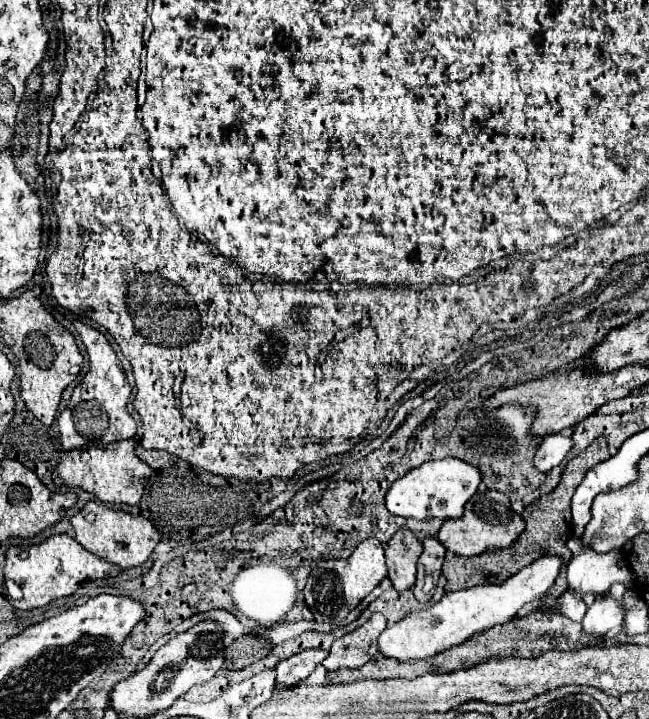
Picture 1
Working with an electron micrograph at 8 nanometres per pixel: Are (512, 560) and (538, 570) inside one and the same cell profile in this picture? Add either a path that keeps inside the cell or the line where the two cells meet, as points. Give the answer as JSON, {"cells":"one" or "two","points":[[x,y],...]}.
{"cells":"two","points":[[481,585],[506,581],[539,557],[544,557],[545,555],[560,557],[562,569],[559,571],[557,579],[555,579],[555,584],[544,596]]}

